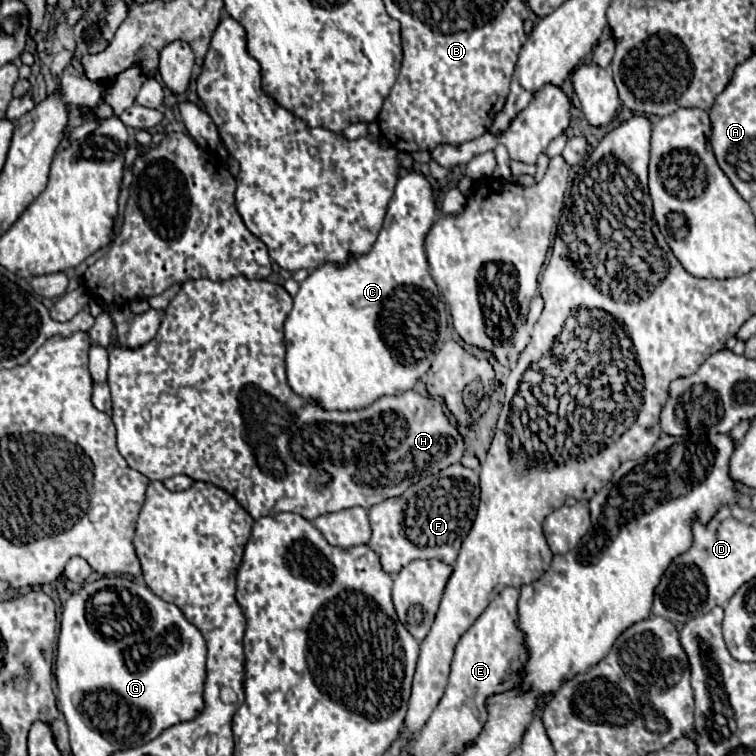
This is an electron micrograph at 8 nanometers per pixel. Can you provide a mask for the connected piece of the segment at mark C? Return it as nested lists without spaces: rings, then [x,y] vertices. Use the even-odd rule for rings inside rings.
[[[410,170],[404,178],[398,180],[398,184],[394,188],[394,194],[392,194],[390,204],[388,204],[384,226],[382,226],[376,242],[372,244],[372,248],[366,254],[362,254],[362,256],[350,254],[348,256],[348,262],[344,266],[338,266],[334,262],[326,262],[324,266],[320,266],[314,272],[310,272],[308,278],[300,284],[300,290],[294,296],[294,308],[292,308],[292,312],[290,312],[290,316],[288,316],[286,324],[284,324],[286,376],[288,376],[290,388],[296,394],[300,394],[302,398],[314,398],[314,400],[318,400],[318,404],[324,406],[326,410],[360,410],[364,406],[370,406],[376,398],[380,398],[384,394],[398,394],[398,392],[404,392],[404,390],[414,388],[414,384],[418,382],[418,378],[428,372],[434,356],[438,354],[438,350],[444,344],[446,334],[448,334],[446,306],[440,300],[440,292],[438,292],[436,282],[428,274],[428,260],[426,260],[426,254],[424,254],[424,234],[428,234],[428,230],[430,230],[430,226],[432,226],[434,220],[436,220],[434,190],[432,190],[430,182],[422,174]]]

